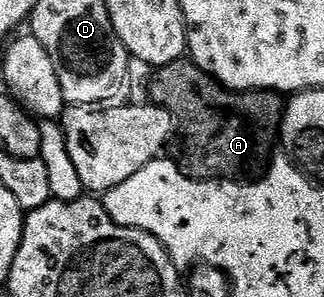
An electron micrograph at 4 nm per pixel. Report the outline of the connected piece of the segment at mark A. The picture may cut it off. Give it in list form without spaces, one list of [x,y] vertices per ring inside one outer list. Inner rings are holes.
[[[184,57],[153,70],[148,99],[172,114],[179,134],[184,134],[180,172],[201,181],[240,181],[247,171],[263,164],[273,154],[272,146],[277,146],[286,106],[283,94],[231,90]]]

